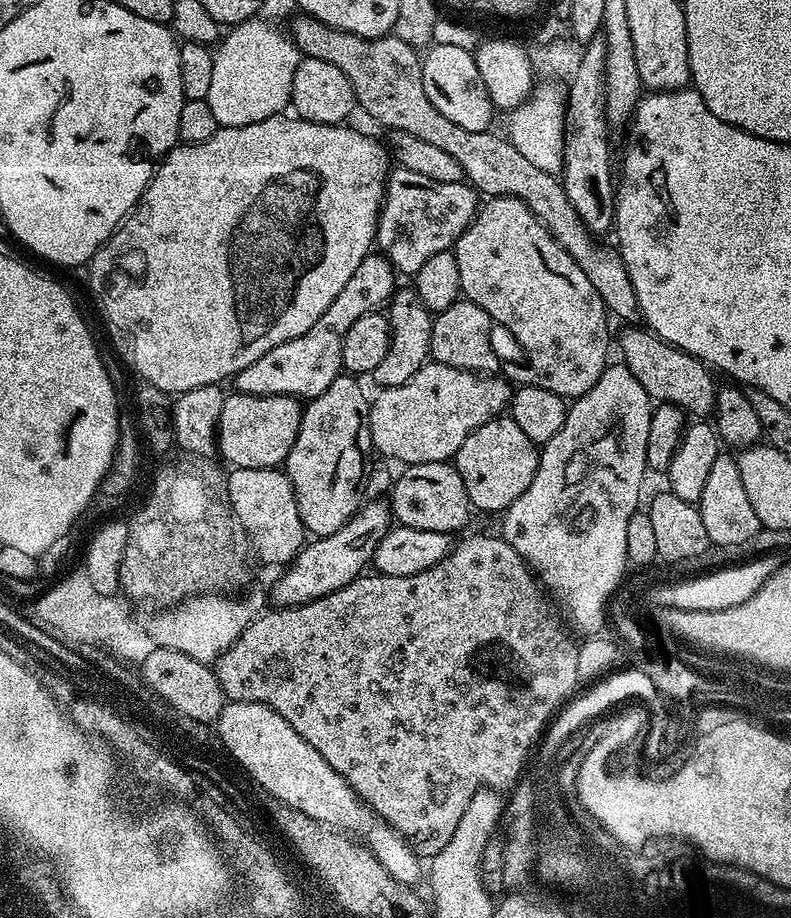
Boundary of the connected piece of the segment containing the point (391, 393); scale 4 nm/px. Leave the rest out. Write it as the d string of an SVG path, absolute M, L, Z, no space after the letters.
M429 362L410 382L379 389L368 410L373 449L389 461L401 460L404 466L451 461L473 430L509 407L510 387L498 377Z

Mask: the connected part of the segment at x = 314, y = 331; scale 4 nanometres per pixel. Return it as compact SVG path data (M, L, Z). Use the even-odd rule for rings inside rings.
M370 254L354 270L350 282L342 286L338 298L326 306L326 314L306 330L298 338L290 342L282 342L282 346L274 346L274 350L266 350L258 362L250 362L234 377L235 391L245 392L251 396L295 396L301 401L313 400L334 378L341 375L344 363L342 362L342 342L346 330L371 312L380 312L391 301L392 293L397 291L398 273L392 267L388 257L383 254Z

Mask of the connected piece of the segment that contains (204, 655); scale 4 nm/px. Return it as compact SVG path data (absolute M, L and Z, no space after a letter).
M199 595L181 603L175 607L165 607L157 611L158 614L152 620L152 636L155 643L161 648L178 650L182 654L190 654L190 658L203 660L205 662L215 662L220 659L221 654L236 642L246 630L246 626L251 624L258 615L256 604L252 600L228 600L227 595Z

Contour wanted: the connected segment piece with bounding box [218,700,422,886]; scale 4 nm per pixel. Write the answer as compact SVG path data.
M254 702L225 703L218 724L224 728L224 741L232 744L232 752L252 768L259 781L271 789L288 804L296 804L296 808L304 808L304 812L312 817L320 818L330 828L343 830L348 834L357 832L365 836L369 851L376 856L378 862L388 871L399 884L415 885L420 876L421 857L412 850L411 843L396 832L385 820L375 815L371 808L356 808L361 802L356 791L268 704Z

